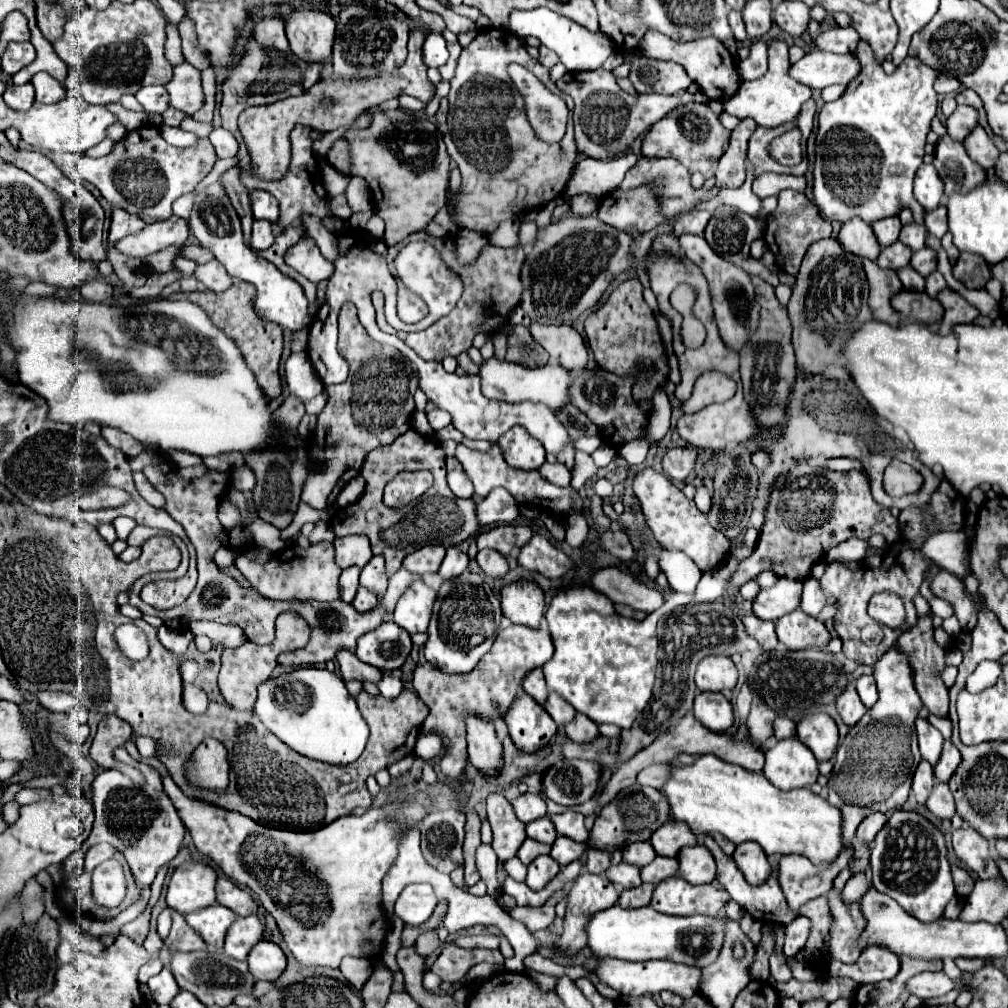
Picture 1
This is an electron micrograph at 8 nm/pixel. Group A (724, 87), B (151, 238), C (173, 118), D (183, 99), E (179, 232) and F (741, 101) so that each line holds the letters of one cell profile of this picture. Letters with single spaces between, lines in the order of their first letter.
A
B E
C
D
F

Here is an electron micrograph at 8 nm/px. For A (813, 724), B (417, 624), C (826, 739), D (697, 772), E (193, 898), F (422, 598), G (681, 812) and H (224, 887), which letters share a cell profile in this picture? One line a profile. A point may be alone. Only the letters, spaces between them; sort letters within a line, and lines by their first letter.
A C
B F
D G
E
H

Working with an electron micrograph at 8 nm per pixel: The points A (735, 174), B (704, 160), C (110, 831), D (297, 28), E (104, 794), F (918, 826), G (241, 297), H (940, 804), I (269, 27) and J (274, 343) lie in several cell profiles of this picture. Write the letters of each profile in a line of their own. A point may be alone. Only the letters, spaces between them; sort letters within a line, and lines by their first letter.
A
B
C E
D
F
G J
H
I

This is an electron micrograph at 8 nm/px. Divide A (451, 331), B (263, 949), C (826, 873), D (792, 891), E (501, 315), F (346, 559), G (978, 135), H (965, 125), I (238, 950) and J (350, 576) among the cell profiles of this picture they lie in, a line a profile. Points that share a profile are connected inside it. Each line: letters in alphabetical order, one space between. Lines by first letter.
A E
B
C D
F
G
H
I
J

